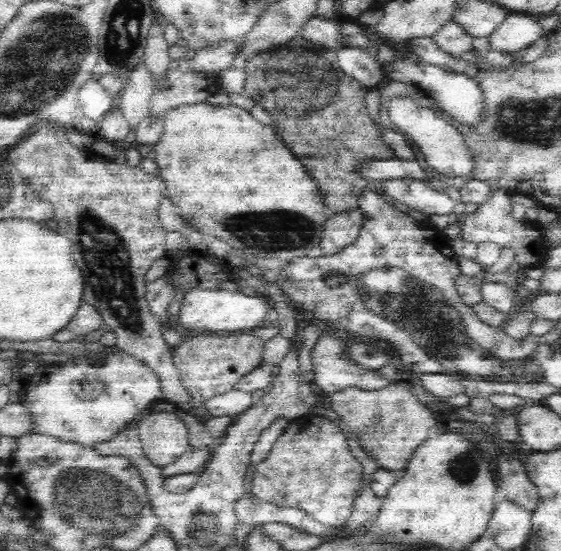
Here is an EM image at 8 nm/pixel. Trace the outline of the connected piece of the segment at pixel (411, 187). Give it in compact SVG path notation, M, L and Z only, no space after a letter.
M391 178L381 181L381 195L391 203L405 203L425 215L449 215L456 204L445 192L430 187L424 180L403 181Z

